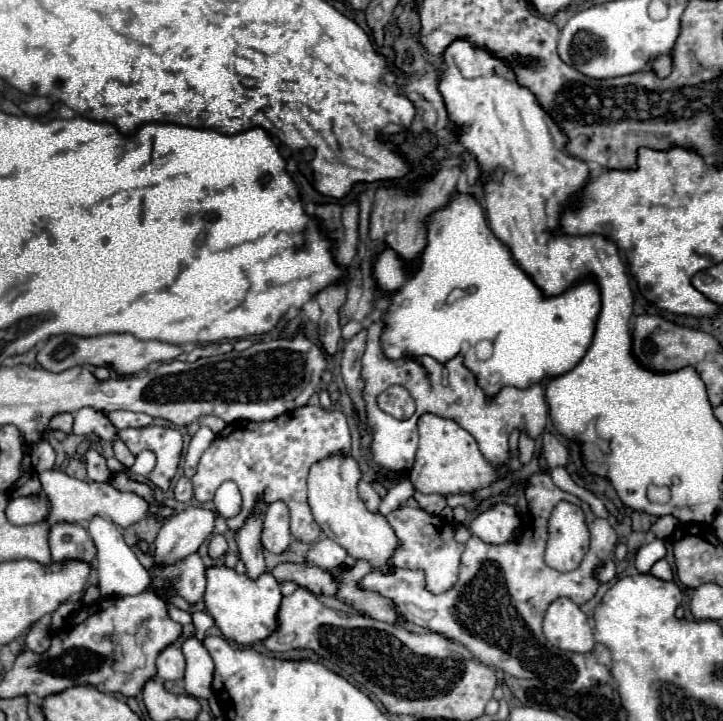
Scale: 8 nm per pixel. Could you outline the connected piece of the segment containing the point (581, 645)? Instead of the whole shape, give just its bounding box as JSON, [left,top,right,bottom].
[543,598,595,654]

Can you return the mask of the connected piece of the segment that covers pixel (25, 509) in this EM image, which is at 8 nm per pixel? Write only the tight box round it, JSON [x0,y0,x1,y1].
[5,496,49,526]

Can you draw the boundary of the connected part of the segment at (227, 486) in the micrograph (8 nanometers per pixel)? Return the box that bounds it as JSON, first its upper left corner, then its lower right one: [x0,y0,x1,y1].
[215,482,241,518]

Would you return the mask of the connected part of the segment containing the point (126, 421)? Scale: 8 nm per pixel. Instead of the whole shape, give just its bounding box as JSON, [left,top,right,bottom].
[107,410,151,428]

